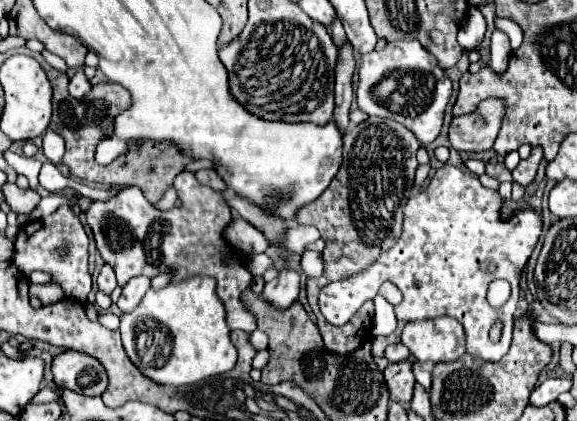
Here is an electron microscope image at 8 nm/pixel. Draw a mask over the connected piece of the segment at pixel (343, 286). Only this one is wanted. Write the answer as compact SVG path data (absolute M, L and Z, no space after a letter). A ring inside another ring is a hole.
M445 163L435 171L427 189L413 195L403 207L405 225L395 247L383 251L365 271L321 289L321 313L331 325L345 325L365 301L377 295L383 281L391 281L403 293L403 301L395 307L397 319L419 321L443 315L455 317L465 327L467 353L485 361L499 361L511 345L521 271L543 227L543 219L533 207L521 209L511 219L501 219L501 205L503 199L497 191L483 187L475 175ZM495 279L505 279L511 285L511 295L499 309L487 303L487 287ZM497 321L501 321L503 329L499 341L493 343L489 339L489 329Z

